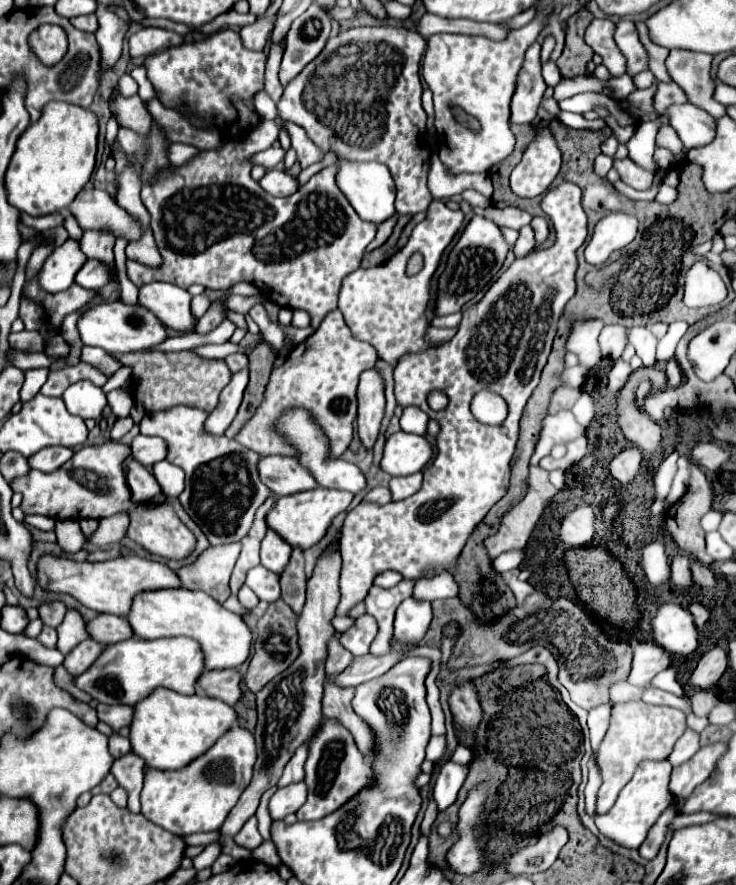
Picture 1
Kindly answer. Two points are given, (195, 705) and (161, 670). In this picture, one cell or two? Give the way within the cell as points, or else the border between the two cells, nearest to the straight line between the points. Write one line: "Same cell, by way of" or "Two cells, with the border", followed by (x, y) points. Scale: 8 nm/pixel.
Two cells, with the border (133, 707), (143, 698), (147, 698), (153, 690), (160, 687), (186, 695), (199, 692)

